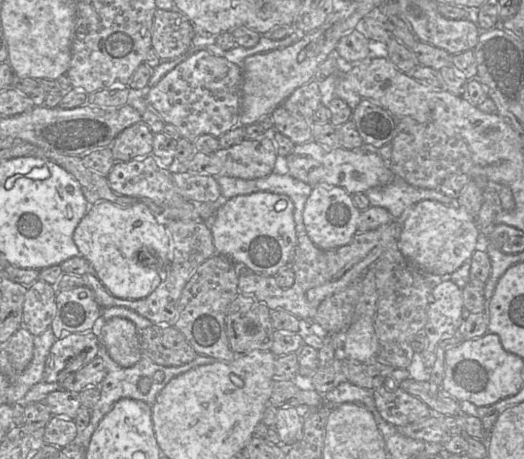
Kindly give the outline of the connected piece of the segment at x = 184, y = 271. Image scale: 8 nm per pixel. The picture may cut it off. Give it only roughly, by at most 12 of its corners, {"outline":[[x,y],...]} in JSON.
{"outline":[[161,220],[169,237],[158,287],[141,299],[82,275],[101,308],[122,306],[175,326],[182,290],[216,253],[208,222]]}

